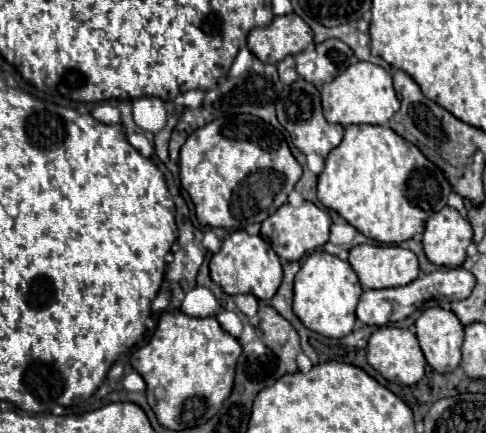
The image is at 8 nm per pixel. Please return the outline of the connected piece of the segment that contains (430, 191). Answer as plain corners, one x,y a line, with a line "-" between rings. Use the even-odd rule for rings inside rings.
348,126
342,144
330,152
330,156
326,158
326,168
318,176
318,200
326,208
338,212
366,238
372,238
380,244
400,244
404,240
420,236
428,218
438,212
438,200
440,208
444,208
450,192
452,188
440,168
432,164
414,144
400,138
388,126

